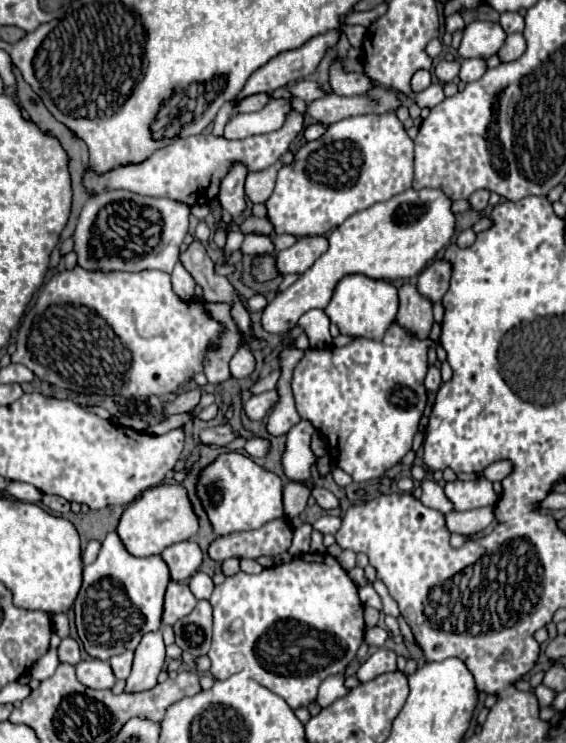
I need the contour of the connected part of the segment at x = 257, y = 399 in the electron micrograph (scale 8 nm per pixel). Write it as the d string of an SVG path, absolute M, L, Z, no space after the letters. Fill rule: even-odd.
M275 390L271 392L263 392L263 394L257 394L253 396L247 404L245 404L245 414L249 420L261 420L275 404L279 402L279 394Z

